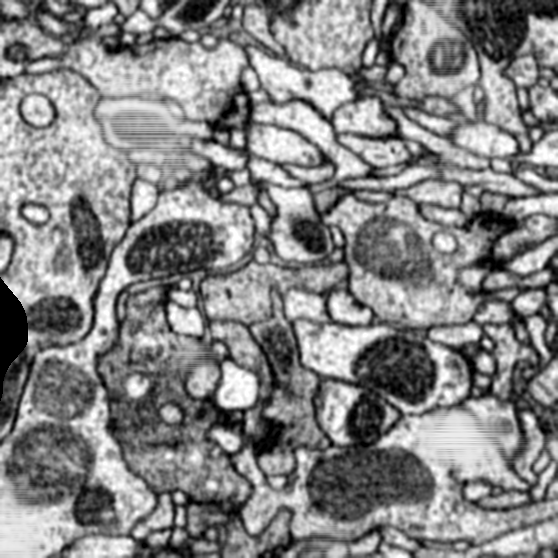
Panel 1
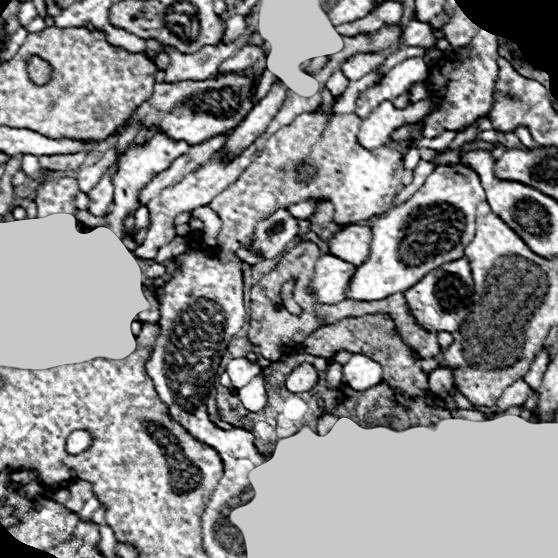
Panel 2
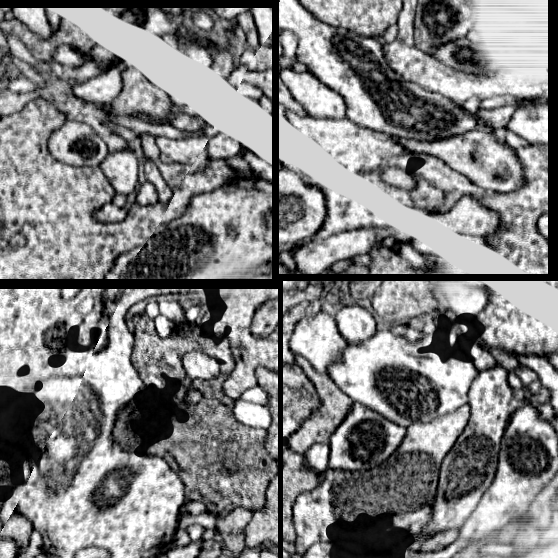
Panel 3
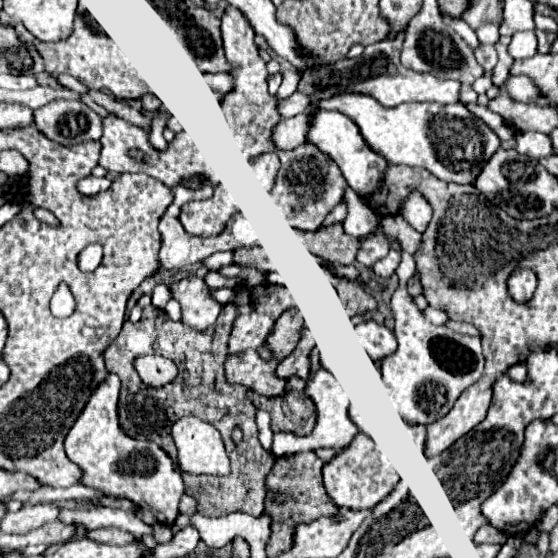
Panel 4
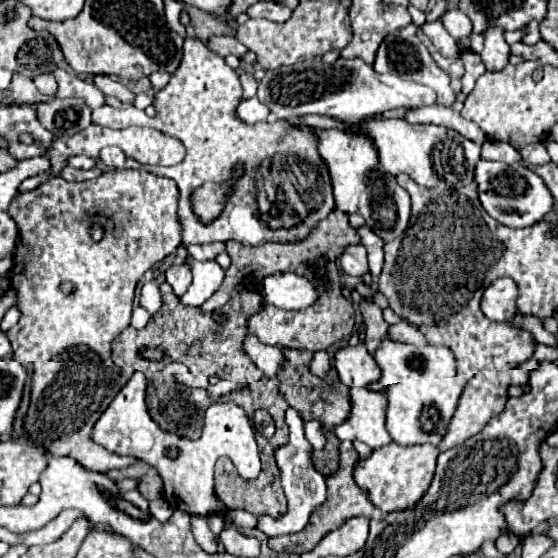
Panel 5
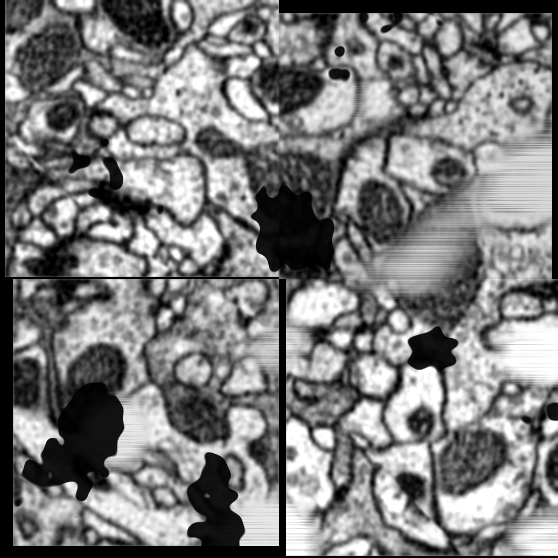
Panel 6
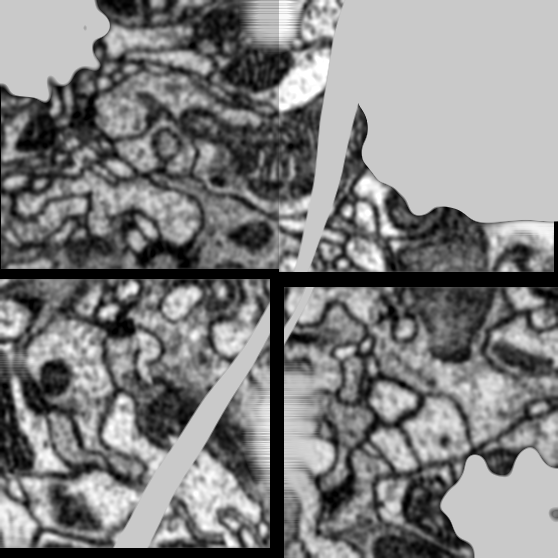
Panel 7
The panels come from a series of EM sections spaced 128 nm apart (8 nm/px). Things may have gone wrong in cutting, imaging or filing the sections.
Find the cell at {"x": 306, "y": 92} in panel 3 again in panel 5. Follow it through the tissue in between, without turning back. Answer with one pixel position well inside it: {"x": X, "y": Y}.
{"x": 360, "y": 186}

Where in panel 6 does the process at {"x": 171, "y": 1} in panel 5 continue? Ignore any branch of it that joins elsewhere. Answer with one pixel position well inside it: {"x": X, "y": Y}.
{"x": 230, "y": 49}

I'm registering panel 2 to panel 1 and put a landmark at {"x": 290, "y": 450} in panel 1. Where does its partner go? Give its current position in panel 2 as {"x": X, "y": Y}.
{"x": 426, "y": 366}

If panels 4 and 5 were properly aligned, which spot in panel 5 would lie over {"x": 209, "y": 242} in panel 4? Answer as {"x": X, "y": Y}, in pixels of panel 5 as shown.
{"x": 213, "y": 234}

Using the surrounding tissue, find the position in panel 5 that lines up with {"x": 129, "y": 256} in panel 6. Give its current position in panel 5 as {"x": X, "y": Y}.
{"x": 108, "y": 250}

